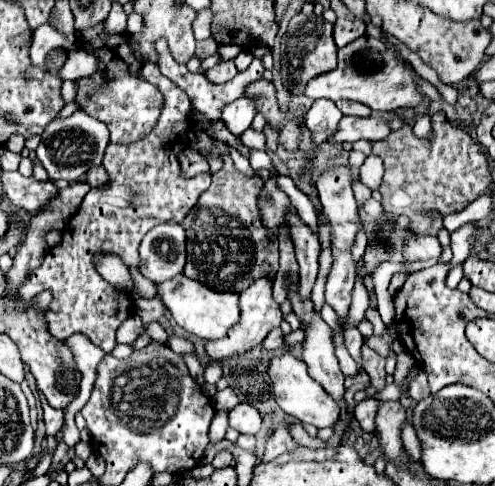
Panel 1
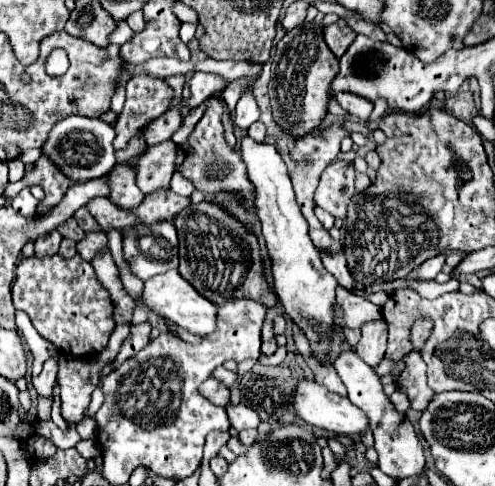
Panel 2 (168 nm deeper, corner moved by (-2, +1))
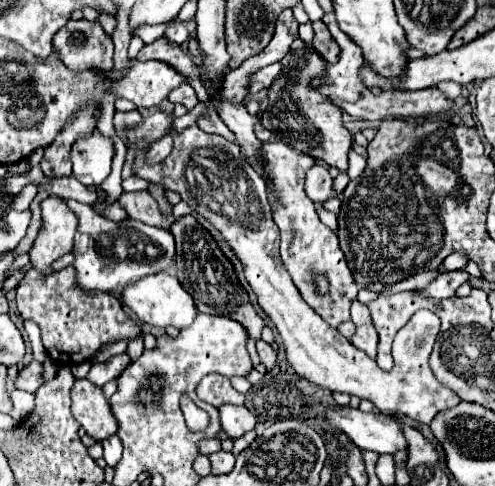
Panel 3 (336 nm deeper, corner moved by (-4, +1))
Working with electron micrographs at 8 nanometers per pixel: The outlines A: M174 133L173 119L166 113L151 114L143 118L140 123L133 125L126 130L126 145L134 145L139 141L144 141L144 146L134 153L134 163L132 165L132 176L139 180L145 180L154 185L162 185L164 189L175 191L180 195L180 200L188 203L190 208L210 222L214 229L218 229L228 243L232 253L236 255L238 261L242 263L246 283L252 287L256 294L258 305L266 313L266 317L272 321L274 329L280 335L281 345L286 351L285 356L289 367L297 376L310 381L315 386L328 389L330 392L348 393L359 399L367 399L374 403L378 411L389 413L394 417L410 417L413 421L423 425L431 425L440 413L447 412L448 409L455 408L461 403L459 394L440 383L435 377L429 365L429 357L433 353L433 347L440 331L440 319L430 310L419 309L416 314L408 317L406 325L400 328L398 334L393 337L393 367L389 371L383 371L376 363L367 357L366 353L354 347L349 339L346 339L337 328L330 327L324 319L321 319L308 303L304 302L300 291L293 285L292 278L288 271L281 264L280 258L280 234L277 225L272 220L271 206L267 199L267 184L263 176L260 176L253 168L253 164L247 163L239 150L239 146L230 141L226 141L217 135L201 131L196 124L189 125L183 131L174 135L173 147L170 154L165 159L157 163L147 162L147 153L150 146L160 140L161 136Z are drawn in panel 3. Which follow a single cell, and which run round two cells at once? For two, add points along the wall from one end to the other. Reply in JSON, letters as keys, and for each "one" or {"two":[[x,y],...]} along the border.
{"A":"one"}

